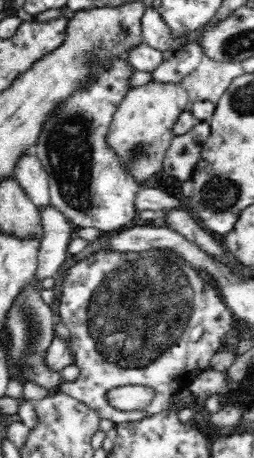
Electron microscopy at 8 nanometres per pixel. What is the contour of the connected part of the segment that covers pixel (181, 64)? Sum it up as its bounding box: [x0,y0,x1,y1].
[151,26,207,83]

